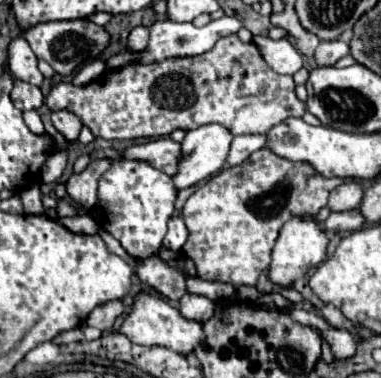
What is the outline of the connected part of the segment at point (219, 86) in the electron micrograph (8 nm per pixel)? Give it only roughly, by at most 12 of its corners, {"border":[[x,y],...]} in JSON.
{"border":[[235,34],[127,64],[45,104],[95,138],[303,116],[293,76]]}

